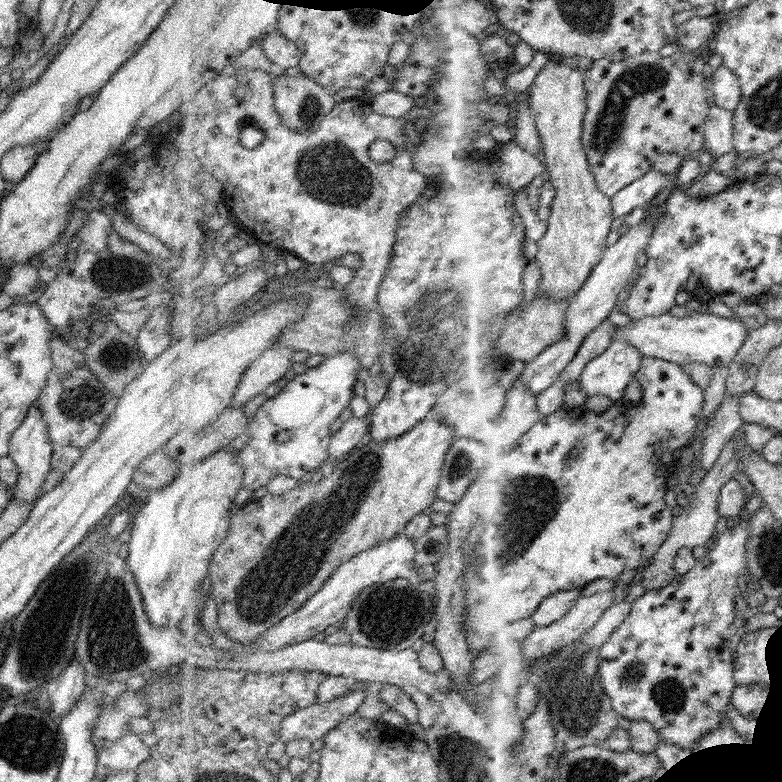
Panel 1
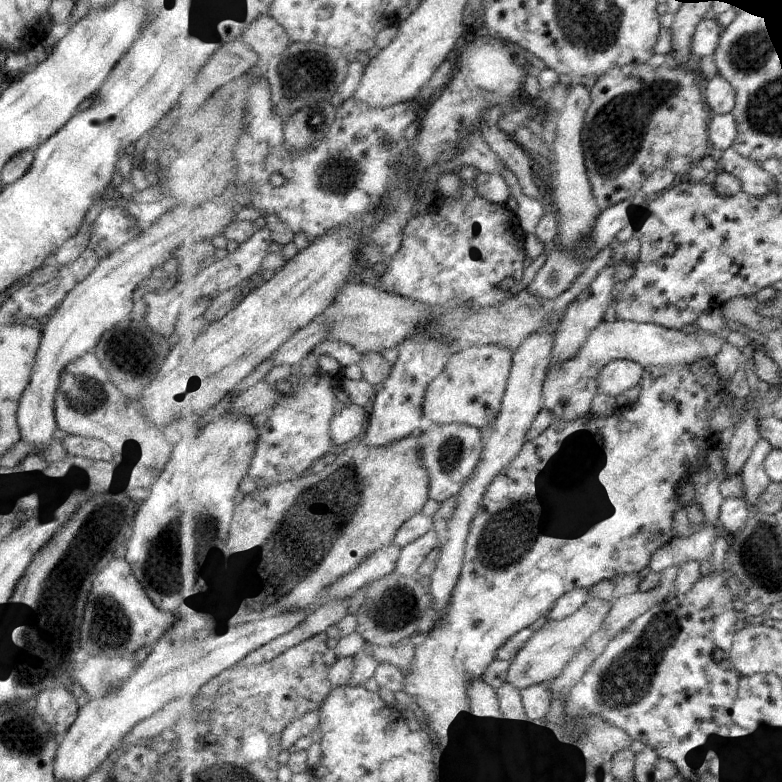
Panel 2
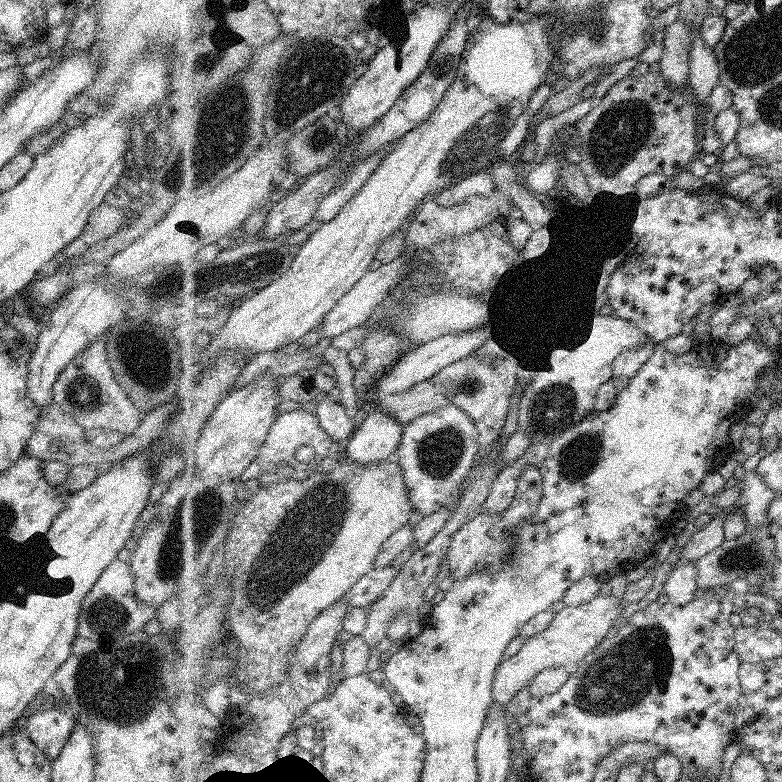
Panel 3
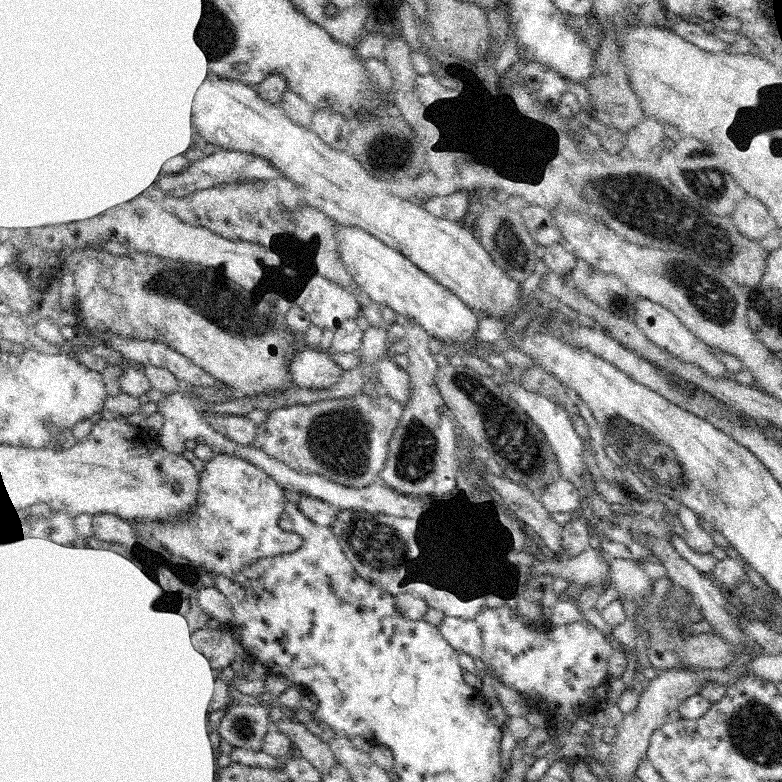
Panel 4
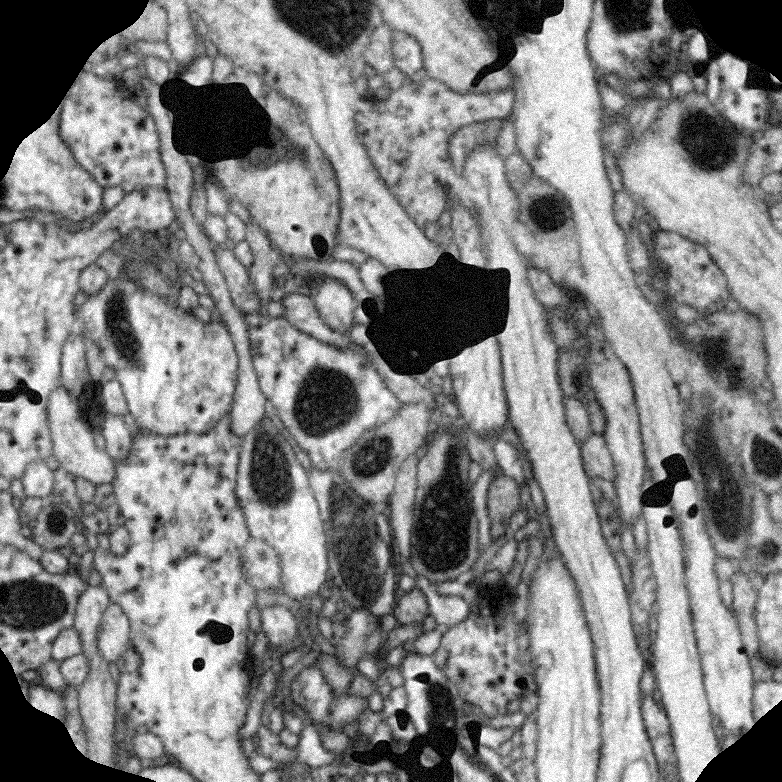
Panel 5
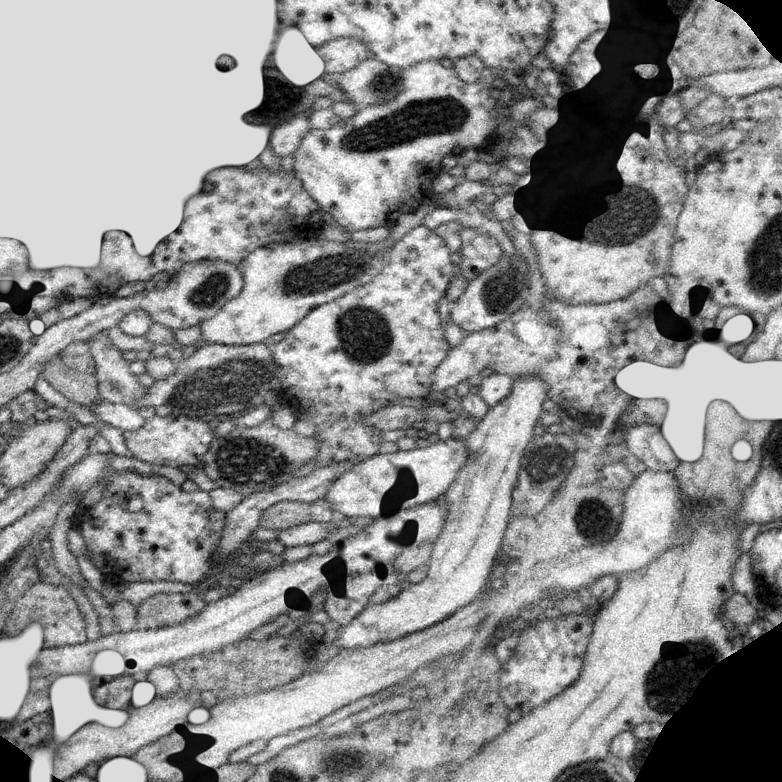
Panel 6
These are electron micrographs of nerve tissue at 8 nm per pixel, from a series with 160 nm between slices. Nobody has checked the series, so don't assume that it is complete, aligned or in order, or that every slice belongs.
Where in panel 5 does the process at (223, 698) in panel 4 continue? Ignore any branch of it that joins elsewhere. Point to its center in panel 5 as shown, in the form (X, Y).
(37, 481)

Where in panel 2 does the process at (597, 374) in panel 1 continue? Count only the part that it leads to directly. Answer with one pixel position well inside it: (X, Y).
(620, 376)

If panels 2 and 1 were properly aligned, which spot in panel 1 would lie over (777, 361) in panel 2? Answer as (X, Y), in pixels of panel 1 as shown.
(777, 353)

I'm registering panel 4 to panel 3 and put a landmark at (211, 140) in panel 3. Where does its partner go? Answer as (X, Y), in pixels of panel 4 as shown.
(627, 191)

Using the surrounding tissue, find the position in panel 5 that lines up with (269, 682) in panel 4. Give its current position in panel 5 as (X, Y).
(103, 518)

